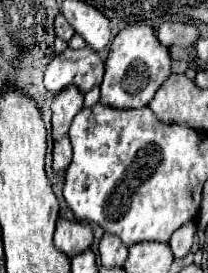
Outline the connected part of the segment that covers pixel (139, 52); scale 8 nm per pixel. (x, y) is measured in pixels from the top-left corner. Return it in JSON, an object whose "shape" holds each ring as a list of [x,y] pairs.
{"shape":[[[133,25],[119,31],[111,43],[105,61],[105,79],[101,83],[101,103],[115,109],[141,109],[153,99],[153,93],[171,75],[169,49],[161,45],[149,25]]]}

